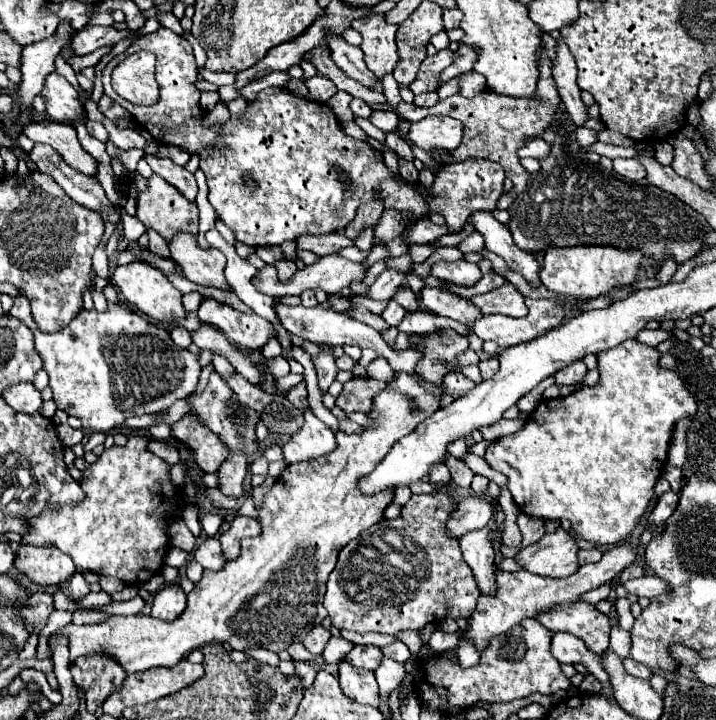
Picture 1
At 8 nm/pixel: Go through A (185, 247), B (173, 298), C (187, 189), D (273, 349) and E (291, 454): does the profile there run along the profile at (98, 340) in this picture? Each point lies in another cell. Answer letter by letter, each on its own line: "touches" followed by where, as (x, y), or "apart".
A: apart
B: touches (146, 316)
C: apart
D: apart
E: apart

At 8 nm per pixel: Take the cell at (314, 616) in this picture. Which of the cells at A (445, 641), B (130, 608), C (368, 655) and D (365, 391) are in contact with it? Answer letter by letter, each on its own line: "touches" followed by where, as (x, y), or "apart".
A: apart
B: touches (128, 615)
C: apart
D: touches (375, 396)

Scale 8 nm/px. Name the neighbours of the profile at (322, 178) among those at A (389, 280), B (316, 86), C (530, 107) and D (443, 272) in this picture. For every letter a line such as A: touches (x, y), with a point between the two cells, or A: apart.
A: apart
B: touches (317, 101)
C: touches (483, 158)
D: apart

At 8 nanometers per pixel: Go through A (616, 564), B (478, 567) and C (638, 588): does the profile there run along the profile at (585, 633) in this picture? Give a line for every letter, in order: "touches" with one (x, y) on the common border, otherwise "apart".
A: touches (556, 607)
B: apart
C: apart

